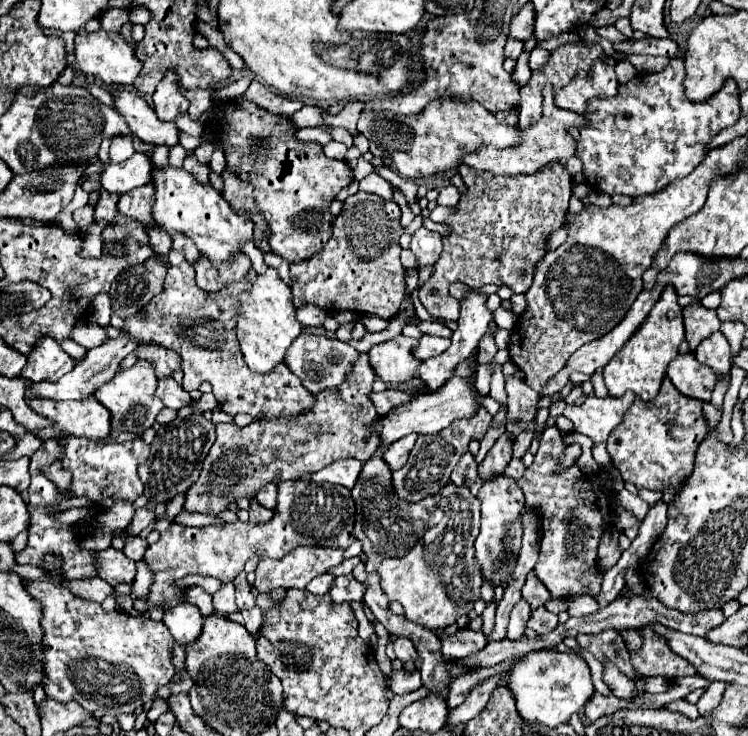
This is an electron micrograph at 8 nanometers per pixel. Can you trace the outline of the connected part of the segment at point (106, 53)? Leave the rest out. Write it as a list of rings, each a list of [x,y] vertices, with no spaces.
[[[80,30],[78,38],[76,38],[74,56],[76,56],[76,60],[70,66],[74,76],[92,74],[96,80],[100,80],[102,86],[108,86],[108,88],[112,84],[114,86],[132,86],[134,80],[138,78],[138,72],[142,70],[142,62],[136,58],[134,48],[124,40],[124,36],[112,34],[112,32],[106,32],[106,30],[100,30],[100,32],[94,32],[94,34]]]

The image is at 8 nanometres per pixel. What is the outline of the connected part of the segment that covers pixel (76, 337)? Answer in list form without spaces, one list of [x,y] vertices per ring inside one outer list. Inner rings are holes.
[[[82,318],[72,332],[72,340],[78,342],[80,346],[84,346],[86,350],[90,350],[90,348],[94,348],[106,340],[106,330],[102,326],[98,326],[96,322]]]

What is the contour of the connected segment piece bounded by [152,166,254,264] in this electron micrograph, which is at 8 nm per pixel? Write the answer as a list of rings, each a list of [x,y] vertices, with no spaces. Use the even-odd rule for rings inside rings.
[[[166,166],[164,170],[154,170],[152,182],[156,184],[156,202],[152,208],[156,224],[188,236],[212,264],[230,264],[230,256],[242,252],[242,246],[252,240],[254,222],[238,214],[212,186],[200,186],[184,168]]]

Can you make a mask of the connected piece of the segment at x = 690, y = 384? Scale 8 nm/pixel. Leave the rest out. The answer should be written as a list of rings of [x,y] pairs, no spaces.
[[[692,352],[678,356],[670,362],[668,378],[684,396],[698,398],[704,402],[710,400],[710,396],[712,396],[714,374],[710,368],[698,364]]]

